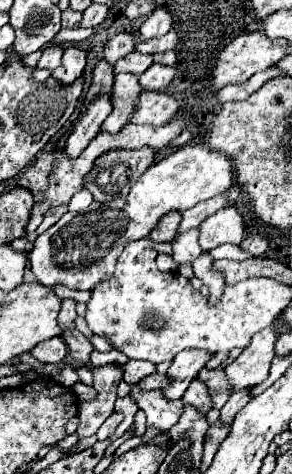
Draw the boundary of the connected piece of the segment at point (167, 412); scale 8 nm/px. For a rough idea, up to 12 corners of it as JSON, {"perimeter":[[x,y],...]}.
{"perimeter":[[135,384],[131,398],[147,414],[147,428],[167,432],[183,414],[183,402]]}

